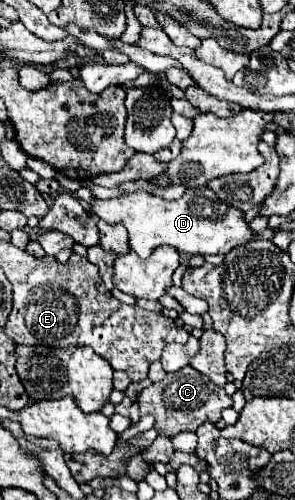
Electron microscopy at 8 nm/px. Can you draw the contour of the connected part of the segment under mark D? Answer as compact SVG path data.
M197 187L187 189L183 197L167 201L145 191L127 193L117 199L95 199L93 211L107 223L123 223L129 231L129 247L143 259L149 257L155 247L169 245L189 255L227 255L231 249L241 247L257 237L249 227L243 213L231 205L225 205L211 189Z

